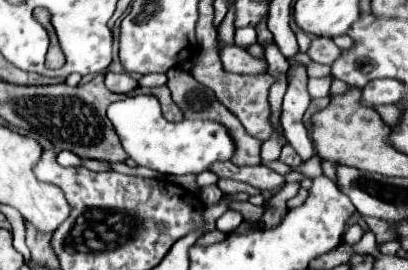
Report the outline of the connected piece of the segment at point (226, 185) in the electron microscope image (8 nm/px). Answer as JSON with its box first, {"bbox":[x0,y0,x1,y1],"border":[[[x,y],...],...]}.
{"bbox":[217,179,259,195],"border":[[[219,179],[217,185],[223,193],[239,193],[239,191],[247,193],[247,195],[257,195],[259,193],[259,189],[255,189],[247,183],[241,183],[241,181],[233,181],[233,179]]]}

